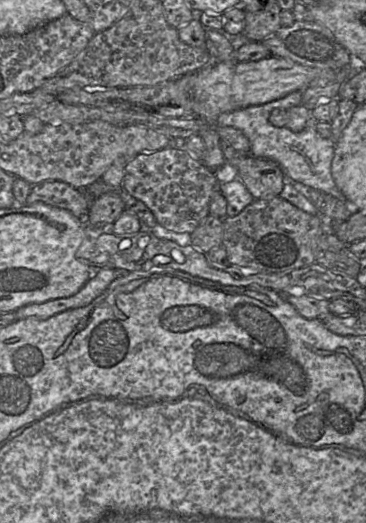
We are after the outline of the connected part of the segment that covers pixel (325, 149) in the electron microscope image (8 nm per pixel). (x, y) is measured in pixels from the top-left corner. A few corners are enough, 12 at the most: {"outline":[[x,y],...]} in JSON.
{"outline":[[273,101],[222,113],[249,153],[340,201],[335,144],[313,117],[293,132],[269,122]]}

